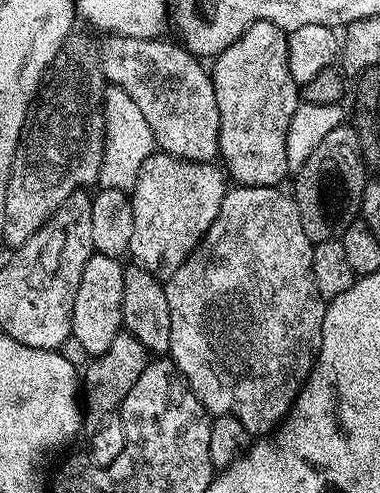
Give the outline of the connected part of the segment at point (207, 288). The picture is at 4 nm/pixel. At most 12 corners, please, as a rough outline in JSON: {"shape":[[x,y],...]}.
{"shape":[[232,186],[166,280],[212,416],[283,422],[327,303],[294,198]]}

